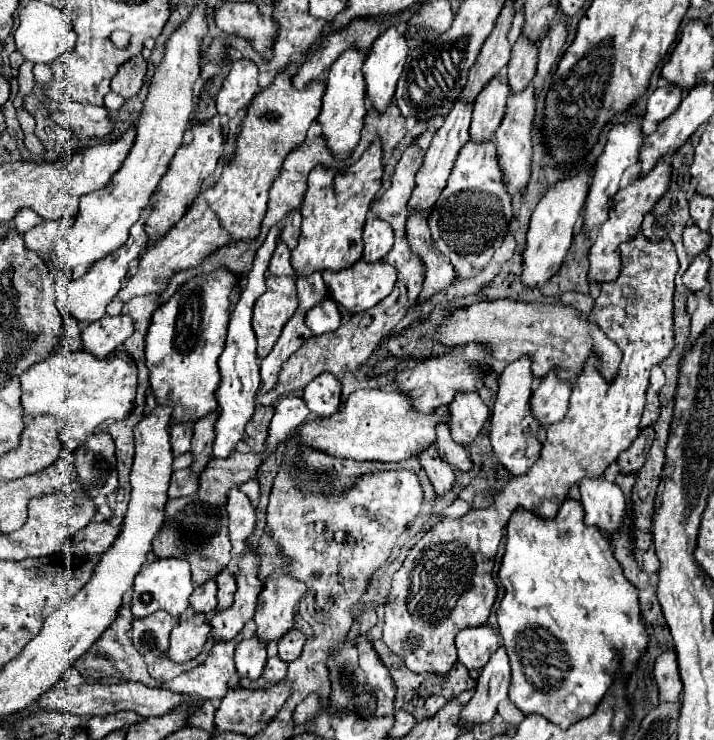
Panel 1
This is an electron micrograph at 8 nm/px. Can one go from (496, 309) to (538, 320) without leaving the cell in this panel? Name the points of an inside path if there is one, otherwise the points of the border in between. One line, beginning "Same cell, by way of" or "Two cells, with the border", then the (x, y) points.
Same cell, by way of (518, 317)

